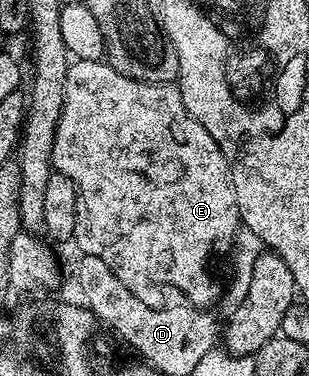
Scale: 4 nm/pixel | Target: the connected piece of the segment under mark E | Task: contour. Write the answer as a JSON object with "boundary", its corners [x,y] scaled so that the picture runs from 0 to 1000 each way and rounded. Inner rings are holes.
{"boundary":[[[333,160],[314,165],[233,162],[217,178],[204,295],[184,330],[165,436],[188,460],[223,468],[223,479],[236,479],[236,489],[249,500],[249,596],[236,644],[239,652],[259,654],[252,662],[265,673],[317,681],[324,691],[340,691],[340,702],[353,702],[366,734],[379,734],[379,745],[392,745],[392,755],[405,755],[405,766],[447,774],[450,761],[469,758],[472,750],[489,761],[557,761],[573,779],[595,782],[605,790],[595,795],[634,819],[670,819],[686,811],[680,803],[696,793],[696,750],[683,742],[680,723],[670,721],[670,705],[683,697],[683,673],[718,644],[748,649],[780,609],[773,556],[748,497],[735,420],[715,404],[715,394],[702,394],[689,362],[676,362],[676,351],[663,351],[663,340],[650,330],[638,330],[638,319],[625,319],[625,309],[612,309],[612,298],[586,266],[576,226],[547,218],[460,218],[379,191]]]}

